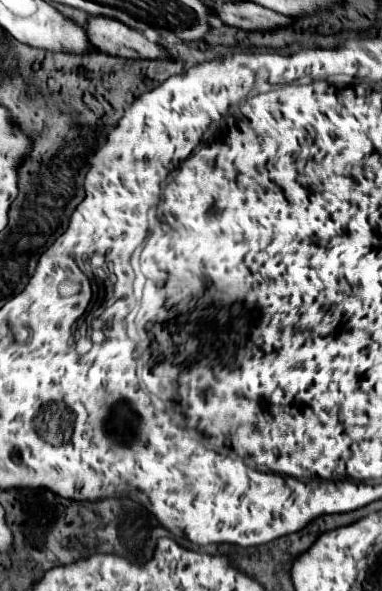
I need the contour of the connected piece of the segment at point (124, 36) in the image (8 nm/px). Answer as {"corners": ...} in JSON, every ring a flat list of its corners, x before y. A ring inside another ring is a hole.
{"corners":[[89,16,85,32,91,46,105,54,123,56,123,58,165,58,169,52,155,42,149,42,141,32,129,30,115,18]]}

